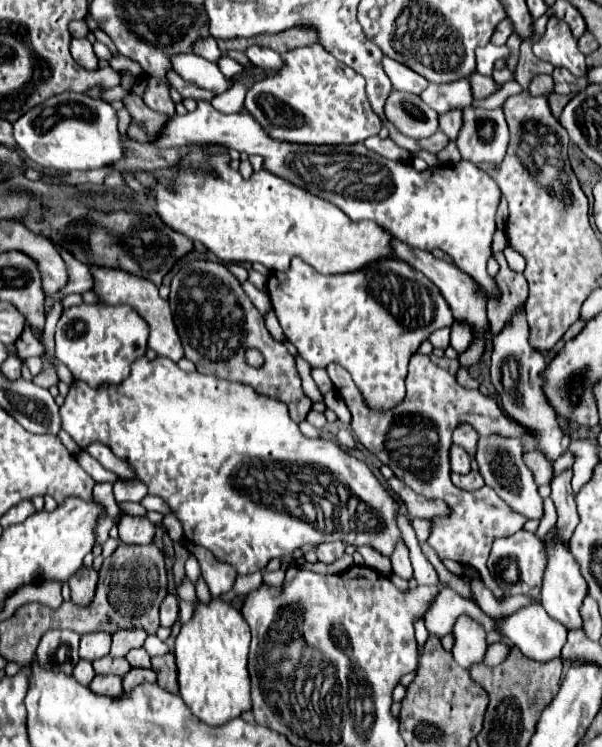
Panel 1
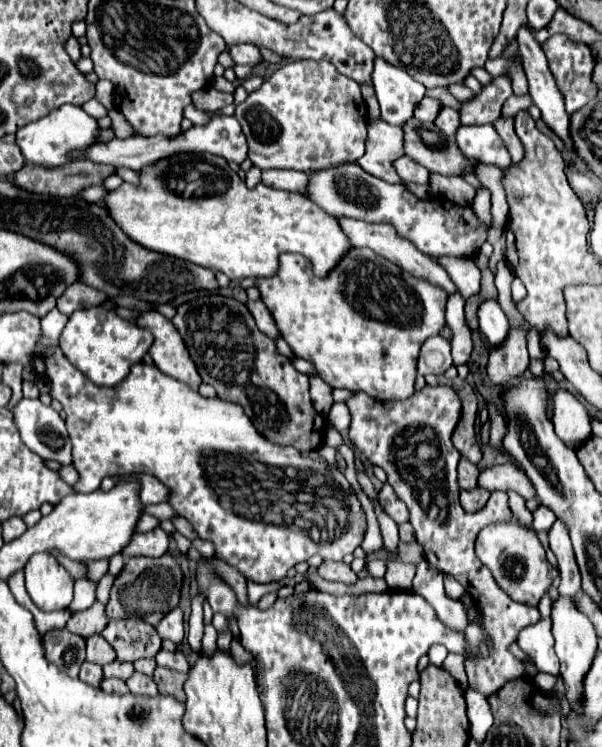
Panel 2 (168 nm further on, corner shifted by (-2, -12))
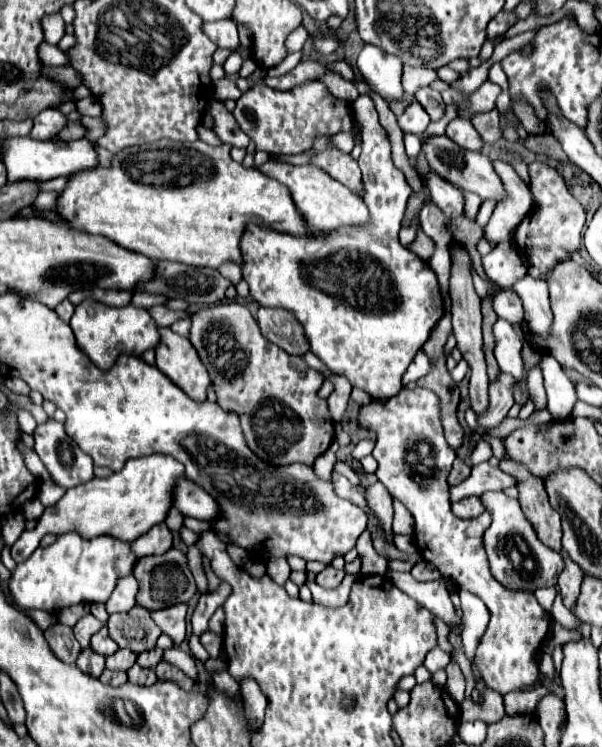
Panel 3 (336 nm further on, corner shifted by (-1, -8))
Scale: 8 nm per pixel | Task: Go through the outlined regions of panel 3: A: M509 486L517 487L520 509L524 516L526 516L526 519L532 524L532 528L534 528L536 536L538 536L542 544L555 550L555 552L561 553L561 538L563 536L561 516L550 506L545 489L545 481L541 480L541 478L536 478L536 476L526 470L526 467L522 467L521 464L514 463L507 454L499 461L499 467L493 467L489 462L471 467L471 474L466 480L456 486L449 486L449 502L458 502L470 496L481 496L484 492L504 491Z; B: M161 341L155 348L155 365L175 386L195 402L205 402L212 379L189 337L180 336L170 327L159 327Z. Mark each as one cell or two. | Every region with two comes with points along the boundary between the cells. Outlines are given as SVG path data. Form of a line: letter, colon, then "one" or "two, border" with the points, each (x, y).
A: two, border (498, 467), (512, 475), (517, 480), (517, 486)
B: one

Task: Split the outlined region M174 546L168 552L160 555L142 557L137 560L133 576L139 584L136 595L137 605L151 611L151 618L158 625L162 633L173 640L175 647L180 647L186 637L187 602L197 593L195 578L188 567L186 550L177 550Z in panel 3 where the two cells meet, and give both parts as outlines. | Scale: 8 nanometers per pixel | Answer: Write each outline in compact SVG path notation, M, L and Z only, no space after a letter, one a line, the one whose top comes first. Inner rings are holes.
M175 545L164 554L146 556L137 560L133 570L133 576L139 584L137 605L149 611L157 611L175 604L187 603L197 593L195 578L188 567L186 550L182 549L180 552L177 548Z
M186 603L175 604L168 608L151 611L151 618L158 625L162 633L173 640L175 647L180 647L186 637Z

